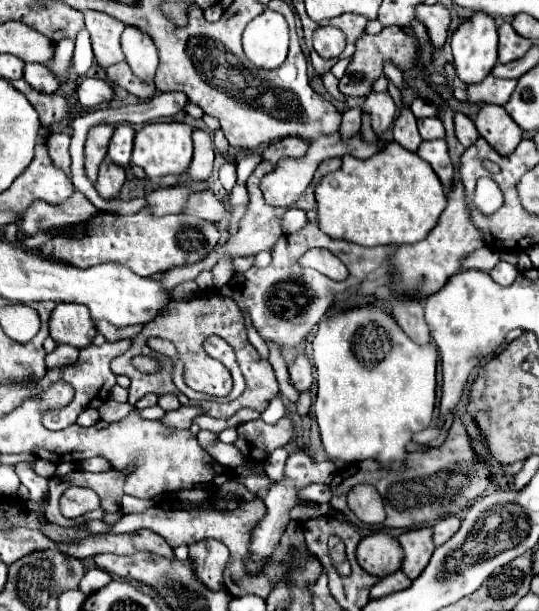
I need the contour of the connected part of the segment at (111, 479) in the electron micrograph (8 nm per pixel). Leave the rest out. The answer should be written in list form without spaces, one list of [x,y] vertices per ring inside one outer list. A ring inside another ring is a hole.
[[[76,469],[66,477],[54,475],[54,477],[50,477],[48,505],[44,509],[44,517],[50,523],[62,525],[62,527],[76,527],[76,525],[84,525],[92,519],[102,519],[108,511],[120,511],[120,499],[124,495],[124,491],[122,491],[124,479],[126,479],[126,473],[118,471],[118,469],[110,469],[110,471],[104,471],[104,473],[88,473],[88,471]],[[74,485],[88,487],[88,489],[96,491],[102,505],[98,509],[82,515],[82,517],[66,519],[66,517],[62,517],[62,513],[58,509],[58,499],[68,487],[74,487]]]

